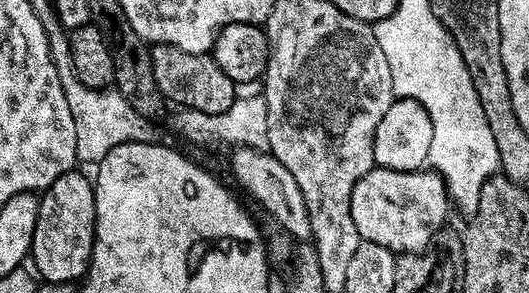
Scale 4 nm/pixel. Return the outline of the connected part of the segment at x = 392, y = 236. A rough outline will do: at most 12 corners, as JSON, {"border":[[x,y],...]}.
{"border":[[376,166],[354,184],[361,239],[419,254],[445,229],[431,169]]}

